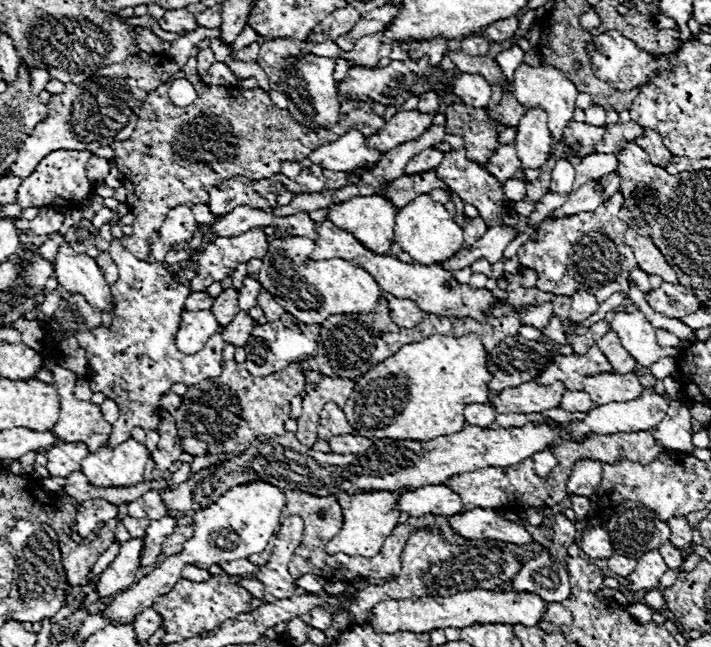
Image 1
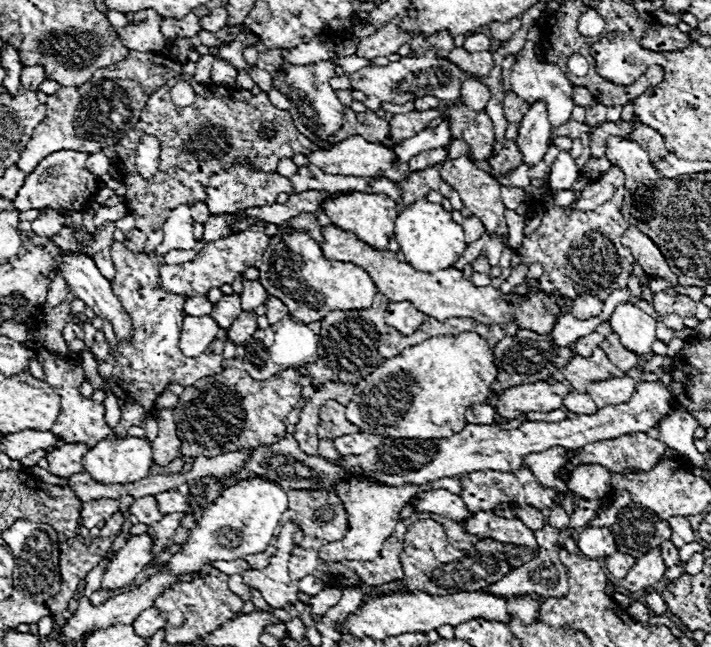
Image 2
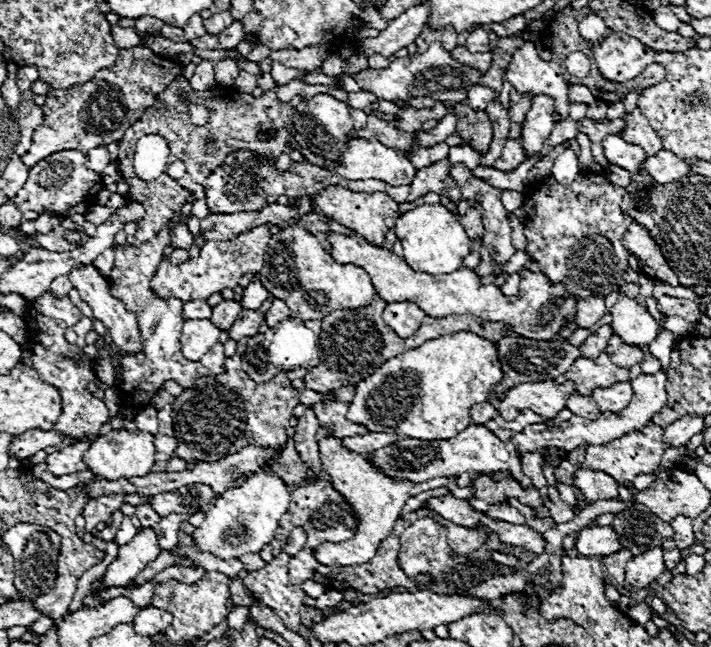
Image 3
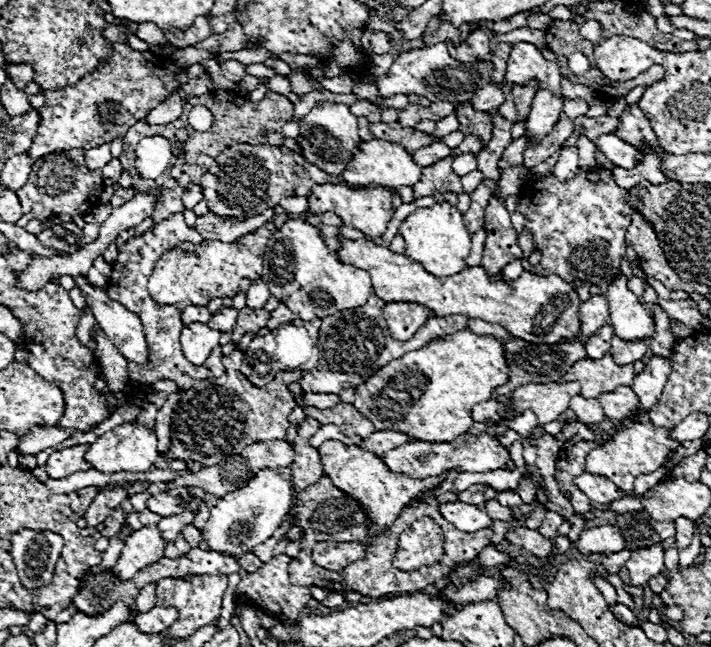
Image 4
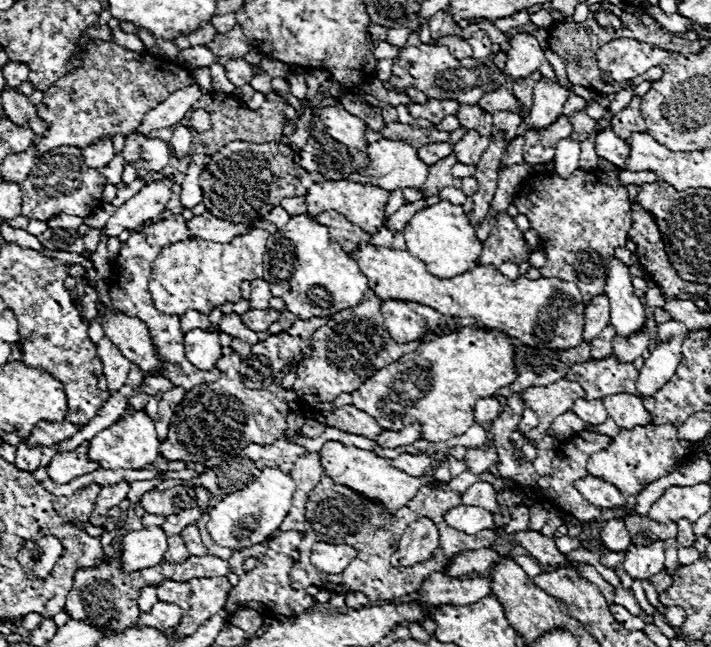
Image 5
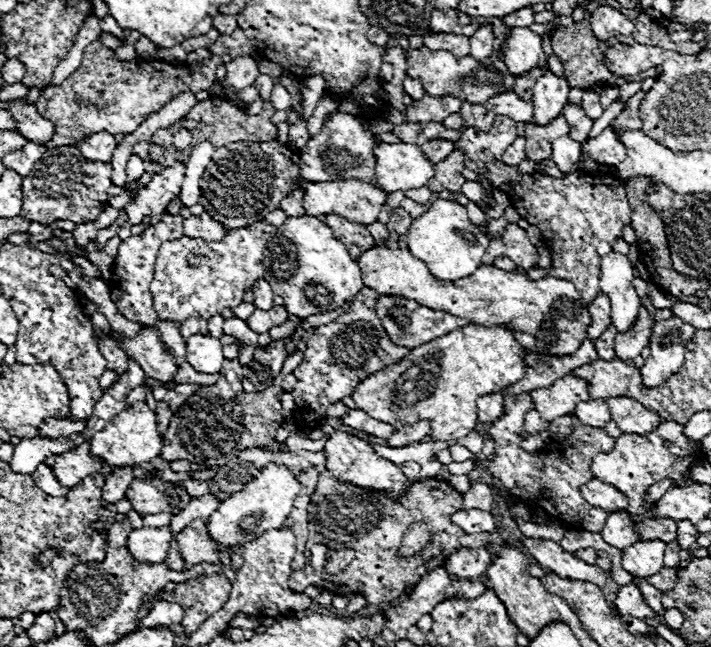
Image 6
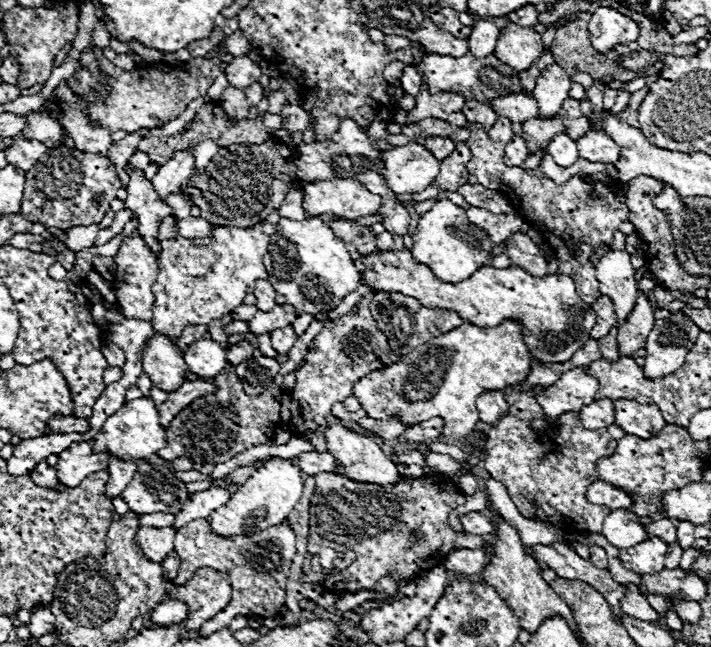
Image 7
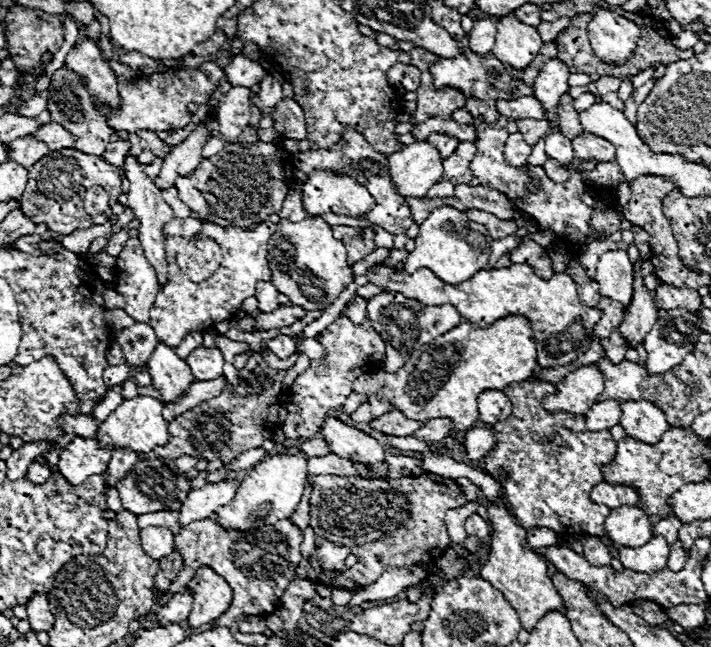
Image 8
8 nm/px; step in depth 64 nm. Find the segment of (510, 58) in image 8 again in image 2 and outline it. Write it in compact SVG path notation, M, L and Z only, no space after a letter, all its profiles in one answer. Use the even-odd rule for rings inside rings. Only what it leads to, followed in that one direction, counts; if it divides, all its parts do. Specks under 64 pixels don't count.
M526 40L524 48L518 52L518 58L516 58L516 64L512 66L512 72L510 72L510 84L512 84L512 90L524 98L526 102L536 102L536 100L544 100L546 106L548 106L548 116L550 116L550 122L552 126L560 126L564 122L570 120L570 112L574 108L574 102L572 102L572 90L574 86L568 82L568 78L564 76L564 72L560 70L560 66L556 64L550 64L550 62L540 62L536 58L536 52L534 52L534 42Z

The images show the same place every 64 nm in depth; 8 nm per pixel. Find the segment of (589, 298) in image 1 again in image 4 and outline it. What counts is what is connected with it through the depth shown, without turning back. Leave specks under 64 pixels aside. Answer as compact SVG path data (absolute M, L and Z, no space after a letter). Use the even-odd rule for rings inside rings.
M592 296L580 304L580 330L584 336L594 336L604 324L608 324L608 300L604 296Z

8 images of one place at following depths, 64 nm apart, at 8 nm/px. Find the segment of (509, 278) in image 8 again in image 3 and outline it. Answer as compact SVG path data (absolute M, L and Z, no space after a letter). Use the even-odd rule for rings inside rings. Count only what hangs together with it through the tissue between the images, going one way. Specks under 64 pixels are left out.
M330 232L328 236L332 250L330 254L336 256L336 262L356 264L368 270L376 294L386 302L416 302L428 316L444 318L454 314L468 314L486 322L504 322L516 334L530 338L530 340L556 340L558 332L564 326L566 318L576 318L576 302L572 294L568 294L564 282L550 282L544 274L534 274L530 270L522 272L518 298L512 302L502 294L502 288L496 284L482 284L476 270L460 268L452 274L432 276L422 270L412 270L404 258L396 256L388 248L380 248L370 244L360 236L342 236Z

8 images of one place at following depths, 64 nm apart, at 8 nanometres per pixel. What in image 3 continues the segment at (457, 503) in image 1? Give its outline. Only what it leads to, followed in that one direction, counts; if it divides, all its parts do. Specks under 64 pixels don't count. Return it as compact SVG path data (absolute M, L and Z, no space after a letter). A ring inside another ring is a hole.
M452 494L438 496L438 498L430 498L424 506L436 510L446 520L456 522L458 526L464 526L464 528L470 528L470 530L476 528L480 524L480 518L482 518L482 512L474 510L468 502L464 502L460 498L454 498Z

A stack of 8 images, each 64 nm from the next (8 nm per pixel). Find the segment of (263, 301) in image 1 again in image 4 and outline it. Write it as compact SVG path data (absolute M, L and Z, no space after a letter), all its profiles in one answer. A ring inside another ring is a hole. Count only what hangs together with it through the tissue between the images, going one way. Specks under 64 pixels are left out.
M280 304L274 312L272 312L272 318L270 318L270 322L268 322L268 328L270 330L276 330L280 324L288 324L288 322L292 322L296 316L284 306L284 304Z

